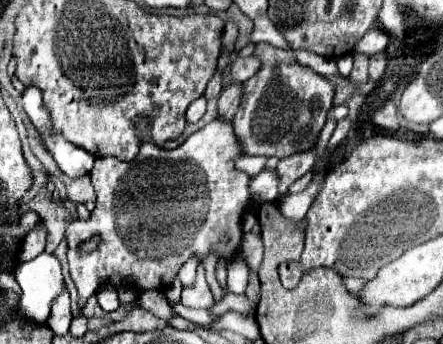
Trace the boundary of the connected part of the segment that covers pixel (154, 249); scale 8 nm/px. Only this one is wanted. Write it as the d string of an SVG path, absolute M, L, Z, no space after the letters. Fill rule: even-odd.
M146 117L136 118L136 129L138 129L138 135L142 137L142 143L140 143L140 151L138 151L138 155L136 155L134 161L128 163L128 161L120 161L120 159L108 157L108 155L96 159L94 169L90 171L92 187L94 187L94 191L98 191L96 209L92 211L92 217L90 217L88 221L68 221L68 225L66 225L70 275L72 275L72 281L74 281L76 289L78 289L78 305L80 305L80 307L84 307L84 303L98 291L100 285L114 285L114 287L120 287L120 285L124 285L124 287L130 285L130 287L132 287L132 285L134 285L134 287L140 287L140 289L166 289L166 287L170 285L172 277L178 275L180 267L186 263L186 259L188 259L190 255L196 255L196 253L198 253L198 255L200 255L200 263L202 263L202 259L206 257L206 253L208 253L210 249L214 249L214 251L218 253L218 259L220 259L220 261L230 263L232 257L234 257L234 253L236 253L236 249L238 249L238 245L240 245L240 239L242 239L242 225L240 225L240 221L242 221L244 209L246 209L248 203L250 203L250 197L248 197L248 181L250 181L250 177L248 177L246 173L240 173L240 171L234 169L234 161L236 161L238 157L242 157L242 151L240 151L240 143L236 141L236 135L232 133L232 125L230 125L228 121L214 119L214 121L210 121L206 127L202 127L200 131L192 133L178 149L166 151L166 149L160 149L160 147L156 147L156 145L152 143L152 137L150 137L150 133L148 133L148 123L149 121ZM94 235L100 237L100 247L94 249L94 251L90 251L90 253L84 253L84 255L82 255L82 253L80 253L80 243L92 239Z

